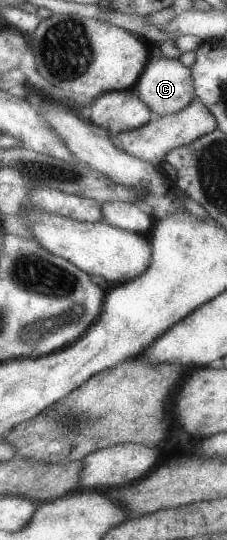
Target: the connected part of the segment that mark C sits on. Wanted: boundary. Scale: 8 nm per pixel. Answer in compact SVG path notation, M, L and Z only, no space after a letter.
M153 57L148 59L147 65L137 78L133 90L156 117L179 113L181 109L185 109L185 106L189 105L190 101L193 101L194 94L189 68L182 65L179 60Z

